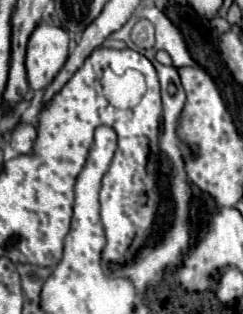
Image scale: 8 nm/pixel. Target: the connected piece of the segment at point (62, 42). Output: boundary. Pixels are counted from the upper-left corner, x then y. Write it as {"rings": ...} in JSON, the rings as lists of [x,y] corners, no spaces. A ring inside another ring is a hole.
{"rings":[[[38,23],[28,39],[26,71],[34,91],[46,89],[68,57],[68,33],[52,23]]]}

